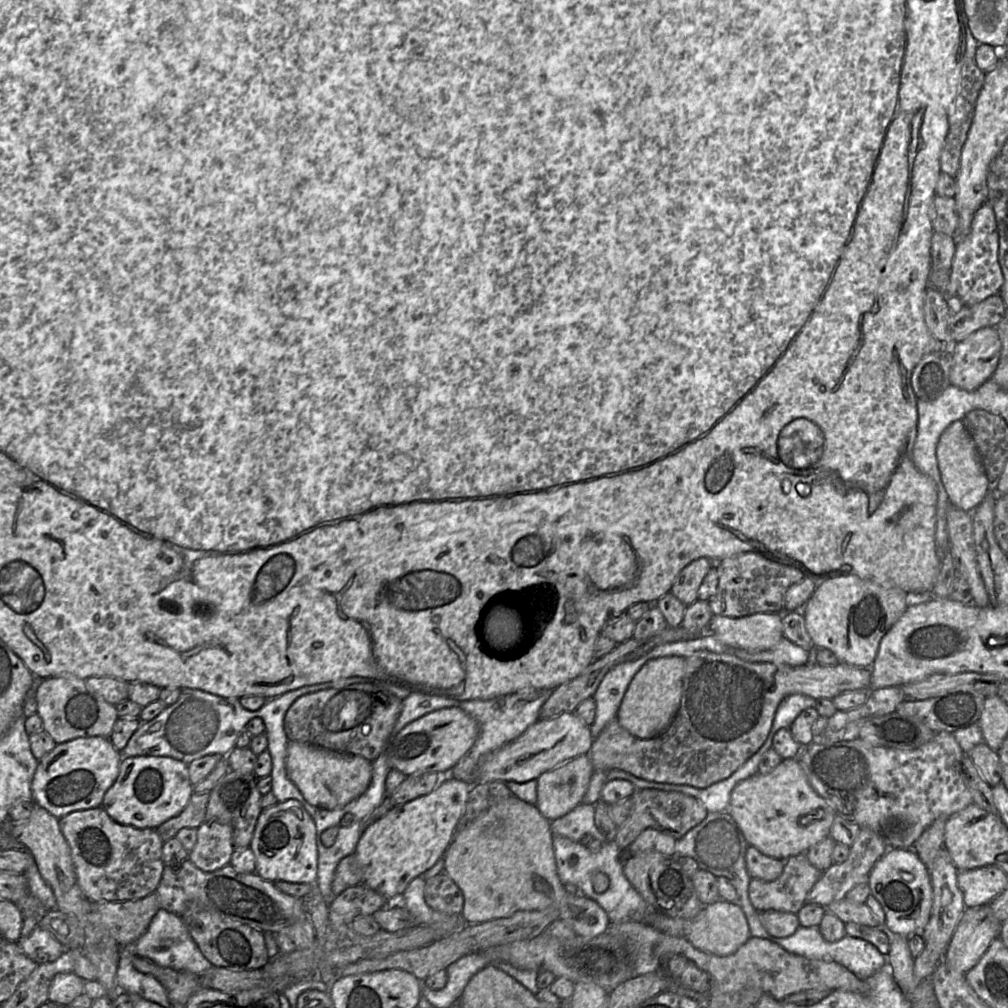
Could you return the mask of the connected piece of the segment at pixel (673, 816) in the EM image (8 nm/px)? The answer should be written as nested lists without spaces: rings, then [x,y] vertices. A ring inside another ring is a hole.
[[[652,788],[636,789],[632,797],[632,809],[626,821],[618,826],[615,842],[627,853],[628,847],[648,828],[668,834],[676,840],[682,838],[689,830],[701,823],[708,811],[698,799],[679,792],[669,792]]]

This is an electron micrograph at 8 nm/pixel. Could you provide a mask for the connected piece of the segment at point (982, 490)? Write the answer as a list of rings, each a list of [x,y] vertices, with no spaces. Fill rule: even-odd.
[[[963,420],[952,422],[942,433],[937,444],[937,463],[950,503],[957,508],[972,512],[991,490],[986,472],[975,443],[964,426]]]

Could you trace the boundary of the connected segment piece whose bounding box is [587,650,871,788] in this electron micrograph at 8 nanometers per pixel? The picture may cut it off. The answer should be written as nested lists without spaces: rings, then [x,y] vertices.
[[[699,650],[694,652],[689,657],[685,658],[685,672],[683,677],[683,691],[680,707],[674,719],[672,720],[672,722],[665,731],[651,739],[640,739],[633,736],[629,731],[624,729],[619,724],[617,718],[614,718],[605,726],[601,733],[594,739],[592,747],[589,753],[587,753],[587,755],[590,757],[595,770],[610,771],[618,769],[628,772],[637,778],[647,781],[676,785],[688,785],[695,788],[707,788],[716,782],[728,778],[739,767],[741,767],[753,754],[757,752],[757,750],[763,745],[763,743],[767,739],[776,710],[781,701],[785,697],[792,694],[803,694],[810,696],[816,700],[821,698],[833,699],[839,694],[849,690],[857,689],[868,690],[870,688],[870,680],[871,672],[869,668],[857,667],[846,663],[837,663],[836,665],[832,666],[823,666],[815,662],[812,665],[804,664],[800,666],[790,666],[786,664],[774,664],[771,662],[748,662],[738,658],[737,656],[729,652],[715,653],[707,650]]]

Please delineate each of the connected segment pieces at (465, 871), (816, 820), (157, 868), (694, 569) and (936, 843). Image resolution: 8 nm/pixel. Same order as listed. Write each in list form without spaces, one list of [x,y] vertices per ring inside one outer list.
[[[515,795],[504,799],[482,812],[459,829],[444,855],[444,872],[460,888],[464,896],[462,917],[468,924],[479,924],[504,918],[519,911],[534,911],[548,907],[558,908],[559,919],[571,925],[576,934],[595,937],[609,929],[611,923],[605,910],[594,900],[573,895],[561,883],[553,849],[550,822],[538,810]]]
[[[797,758],[783,759],[768,774],[756,773],[739,782],[731,792],[728,812],[738,824],[749,846],[782,861],[805,853],[811,846],[830,836],[830,829],[837,815],[832,806],[811,787]]]
[[[102,807],[72,812],[59,819],[60,829],[68,842],[78,883],[93,902],[124,902],[144,898],[156,892],[162,879],[164,841],[156,829],[138,829],[113,820]]]
[[[701,557],[690,562],[676,576],[670,592],[688,606],[698,599],[698,589],[715,562]]]
[[[948,817],[936,819],[917,839],[913,851],[925,865],[928,873],[939,852],[945,848],[945,826]]]

